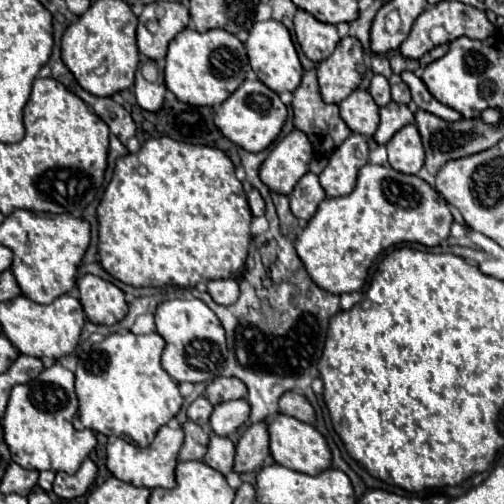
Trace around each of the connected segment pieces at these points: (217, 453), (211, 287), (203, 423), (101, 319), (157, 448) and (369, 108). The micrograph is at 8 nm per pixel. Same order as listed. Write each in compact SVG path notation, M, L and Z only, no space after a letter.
M210 435L204 463L208 467L220 471L222 475L228 475L232 471L232 463L234 463L234 443L228 437Z
M236 279L208 281L208 293L216 303L230 305L238 299L238 283L236 283Z
M198 397L190 407L188 407L188 419L190 421L194 421L194 423L198 423L200 427L208 427L208 419L210 419L210 413L212 413L212 405L210 405L210 401L208 399L204 399L204 397Z
M84 275L78 281L78 293L88 321L96 325L114 325L122 321L128 311L124 293L114 283L96 275Z
M164 425L158 429L154 443L148 449L140 449L130 445L124 439L118 437L110 437L108 439L108 447L106 447L106 467L108 471L126 483L132 483L136 487L148 487L148 489L156 489L156 487L174 487L174 467L178 463L176 455L182 447L182 427L170 427Z
M356 89L338 107L340 117L352 129L352 133L372 137L378 129L378 105L366 89Z

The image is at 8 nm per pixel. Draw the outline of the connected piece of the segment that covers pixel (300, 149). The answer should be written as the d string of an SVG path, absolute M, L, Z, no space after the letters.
M294 129L274 145L266 161L260 165L258 175L270 191L278 195L290 195L298 179L308 173L310 159L310 141L302 131Z

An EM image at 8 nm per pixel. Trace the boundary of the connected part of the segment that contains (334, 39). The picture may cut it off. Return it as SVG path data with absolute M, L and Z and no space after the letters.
M296 11L294 31L296 31L296 39L300 43L300 49L314 63L328 59L340 41L336 25L322 23L306 11Z

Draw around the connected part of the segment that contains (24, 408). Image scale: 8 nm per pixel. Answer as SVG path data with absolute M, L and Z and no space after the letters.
M58 361L52 367L44 369L30 383L16 385L10 393L8 407L2 419L4 441L10 449L12 461L24 469L50 469L74 475L80 463L96 447L94 431L76 431L72 427L76 409L78 399L74 395L74 373L64 369Z

